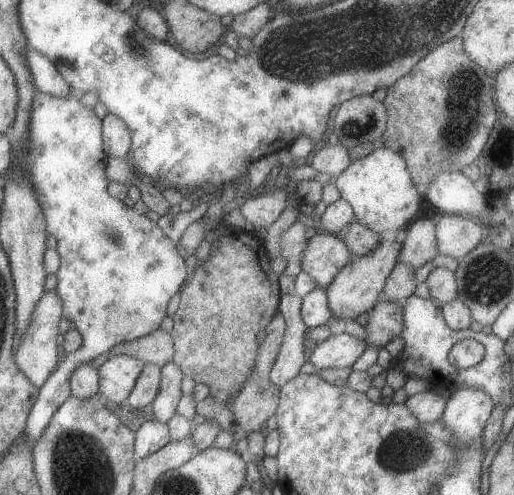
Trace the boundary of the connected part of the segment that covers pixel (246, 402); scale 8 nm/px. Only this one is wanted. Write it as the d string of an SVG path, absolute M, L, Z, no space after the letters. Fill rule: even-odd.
M278 312L274 315L265 331L267 336L264 342L259 345L256 367L250 373L250 377L244 381L242 391L232 399L229 405L234 413L235 424L240 424L240 427L243 427L244 431L248 432L265 428L266 421L276 415L276 410L280 403L281 388L276 387L271 380L271 371L272 366L276 363L276 357L280 353L280 345L284 341L284 335L286 335L286 319L284 319L282 313Z

